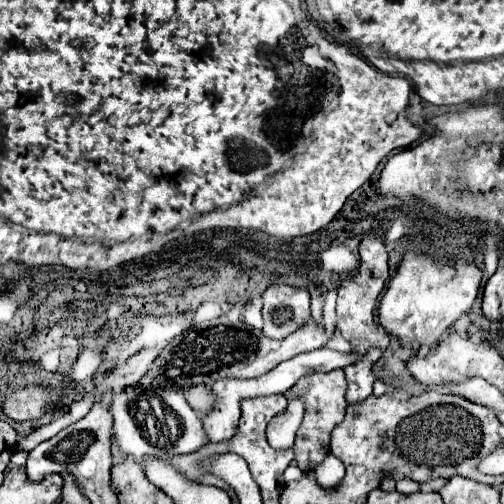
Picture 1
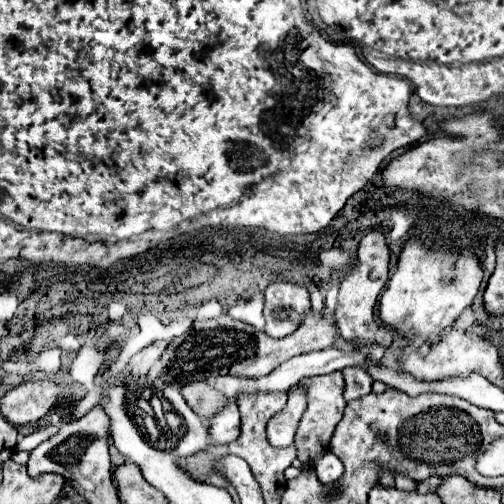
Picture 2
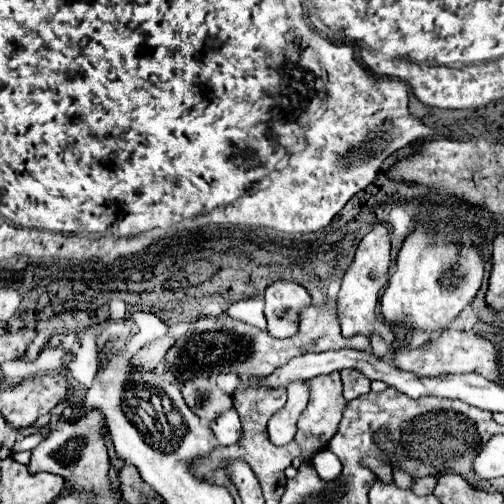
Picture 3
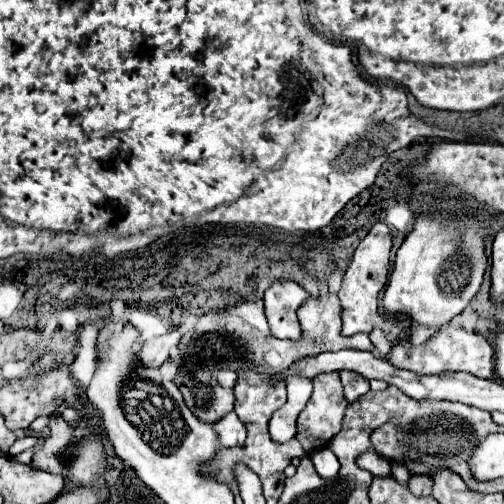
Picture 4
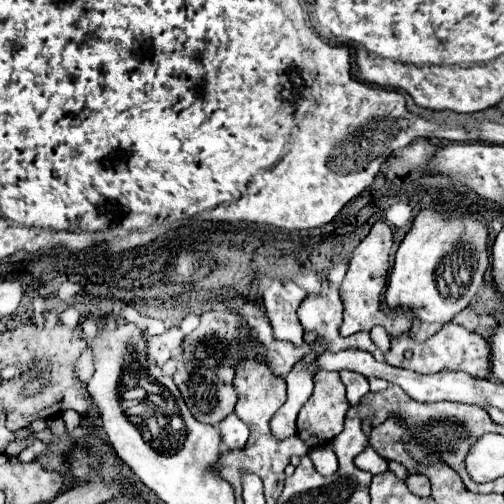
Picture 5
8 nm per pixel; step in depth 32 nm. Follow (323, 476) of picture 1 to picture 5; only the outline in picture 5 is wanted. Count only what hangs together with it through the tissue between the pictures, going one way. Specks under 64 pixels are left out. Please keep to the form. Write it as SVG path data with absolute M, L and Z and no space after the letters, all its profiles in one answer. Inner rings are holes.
M326 444L324 448L314 448L310 454L308 454L316 466L316 470L322 474L322 476L332 476L336 470L338 470L338 460L336 460L336 454L332 452L332 448Z

